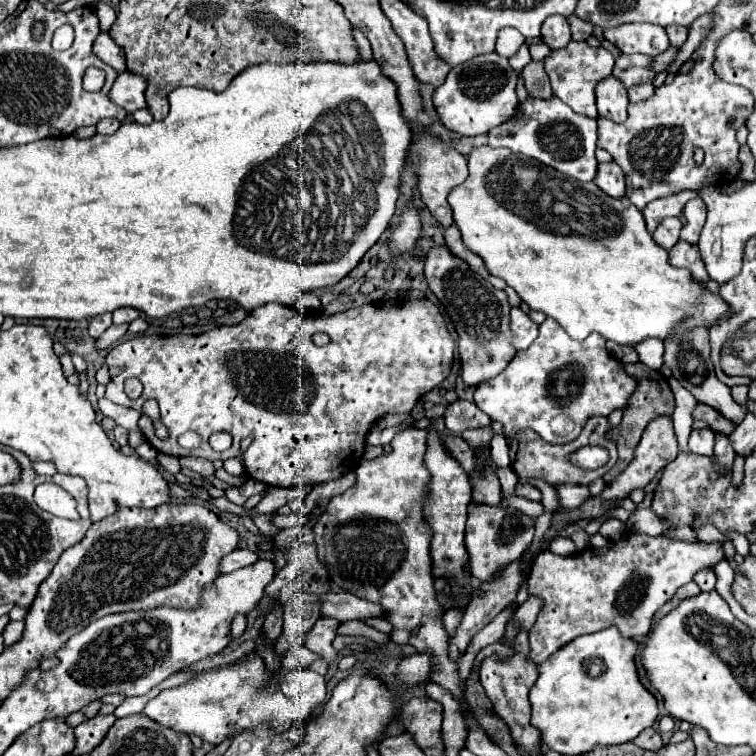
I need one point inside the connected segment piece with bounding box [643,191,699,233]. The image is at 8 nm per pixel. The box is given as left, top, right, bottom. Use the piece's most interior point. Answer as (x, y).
(656, 211)

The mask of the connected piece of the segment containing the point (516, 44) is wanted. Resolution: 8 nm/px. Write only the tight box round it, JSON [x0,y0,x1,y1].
[497,27,525,55]

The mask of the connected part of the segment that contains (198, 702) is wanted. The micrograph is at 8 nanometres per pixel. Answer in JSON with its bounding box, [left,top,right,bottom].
[143,655,325,743]

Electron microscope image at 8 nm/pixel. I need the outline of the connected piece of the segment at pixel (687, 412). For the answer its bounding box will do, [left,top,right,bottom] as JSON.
[669,377,697,451]

